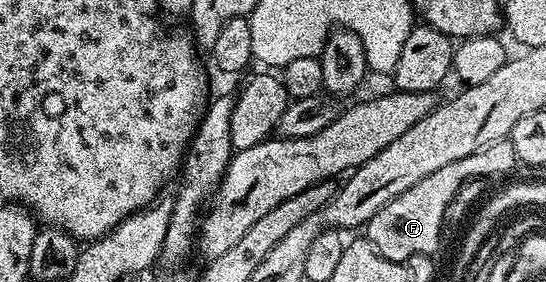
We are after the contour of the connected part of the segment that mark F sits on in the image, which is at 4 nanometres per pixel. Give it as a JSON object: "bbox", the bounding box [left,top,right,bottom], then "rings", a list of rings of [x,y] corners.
{"bbox":[365,138,518,263],"rings":[[[509,138],[500,139],[468,157],[460,157],[460,161],[451,161],[449,165],[436,169],[436,173],[428,173],[424,181],[416,181],[416,185],[400,193],[400,197],[388,201],[388,205],[384,205],[384,209],[376,212],[366,224],[365,238],[393,263],[405,263],[414,253],[433,256],[442,239],[442,222],[446,219],[446,210],[457,197],[458,190],[477,175],[502,175],[516,167],[517,163],[518,158]]]}

